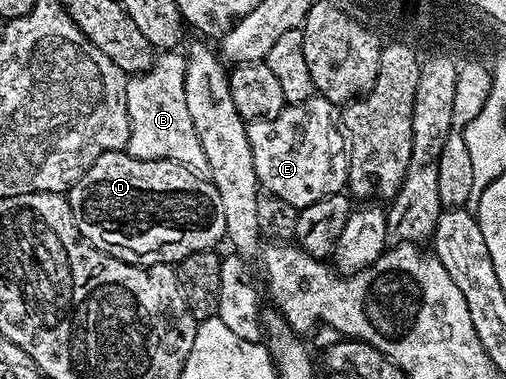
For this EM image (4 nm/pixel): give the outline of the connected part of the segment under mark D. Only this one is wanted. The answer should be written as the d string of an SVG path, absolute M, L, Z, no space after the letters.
M128 151L104 152L90 166L79 179L74 182L73 187L67 193L67 199L71 206L71 214L75 218L75 226L79 230L81 237L91 246L95 246L103 254L111 258L119 258L128 264L140 264L146 268L152 264L171 264L176 266L187 254L196 252L208 252L218 247L217 243L225 240L225 223L223 222L223 202L219 202L219 190L215 190L213 181L195 174L187 166L183 166L174 160L140 160L129 155Z

